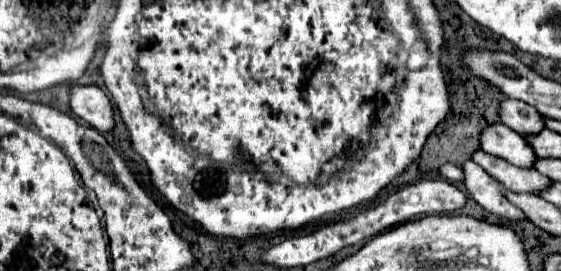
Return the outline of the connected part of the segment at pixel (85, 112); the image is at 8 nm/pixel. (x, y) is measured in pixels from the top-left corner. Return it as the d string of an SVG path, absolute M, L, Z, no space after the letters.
M72 84L70 86L70 108L88 126L98 132L108 132L114 126L112 104L104 90L92 84Z

